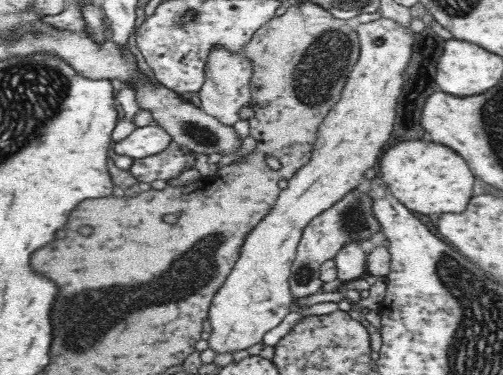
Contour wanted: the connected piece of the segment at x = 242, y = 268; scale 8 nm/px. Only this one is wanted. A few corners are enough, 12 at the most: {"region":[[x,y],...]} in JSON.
{"region":[[360,23],[310,162],[246,235],[208,348],[280,325],[303,229],[360,185],[394,129],[415,33]]}

